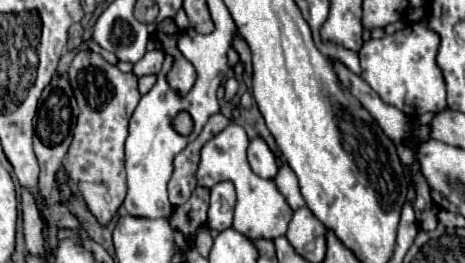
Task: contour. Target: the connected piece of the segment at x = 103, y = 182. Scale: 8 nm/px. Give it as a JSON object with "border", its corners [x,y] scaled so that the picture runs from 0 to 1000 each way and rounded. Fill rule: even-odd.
{"border":[[[196,190],[166,198],[144,281],[170,395],[170,449],[140,608],[140,654],[174,730],[187,798],[217,859],[230,859],[269,760],[265,548],[273,525],[277,449],[303,373],[297,293],[286,274],[260,274],[217,205]]]}

